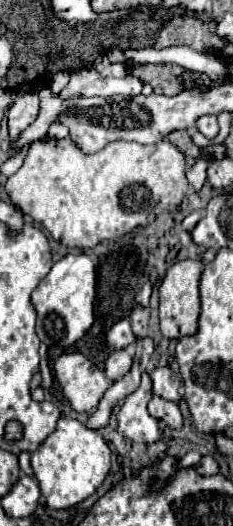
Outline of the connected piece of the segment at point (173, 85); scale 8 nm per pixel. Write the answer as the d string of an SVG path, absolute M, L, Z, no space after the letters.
M132 64L132 74L140 80L146 80L156 94L166 94L166 96L174 96L182 90L182 84L178 80L178 76L182 74L184 70L180 68L168 68L164 70L164 66L160 64L148 64L148 66L138 66L138 64Z

